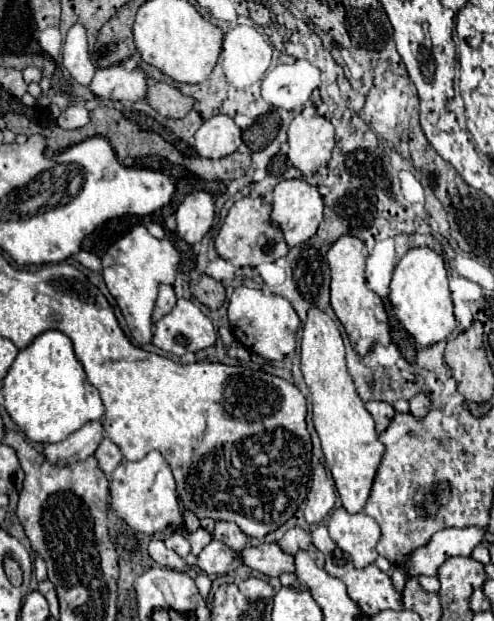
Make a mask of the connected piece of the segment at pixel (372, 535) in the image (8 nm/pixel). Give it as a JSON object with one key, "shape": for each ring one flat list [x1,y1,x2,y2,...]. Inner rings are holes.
{"shape":[[335,508,329,516,329,536,333,542,345,550,351,558,355,568,365,568,373,564,377,558,377,542,381,538,379,524,363,514,349,514,345,508]]}

